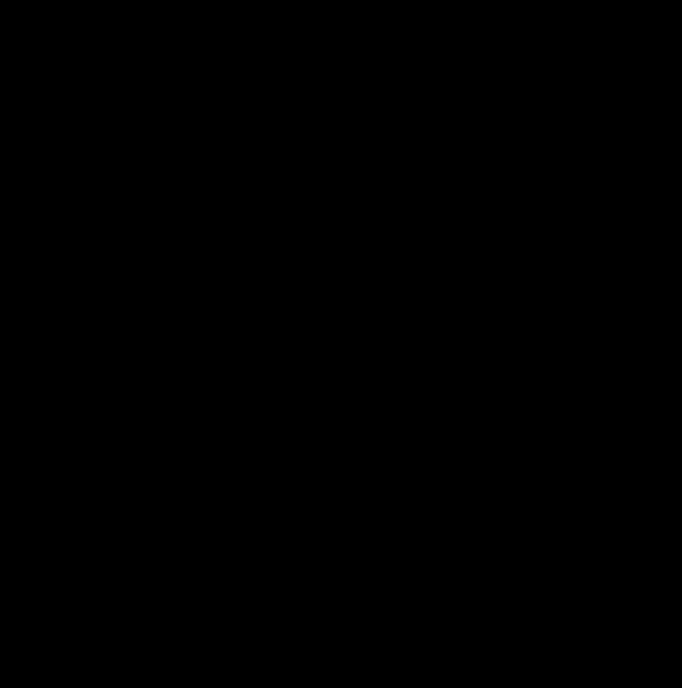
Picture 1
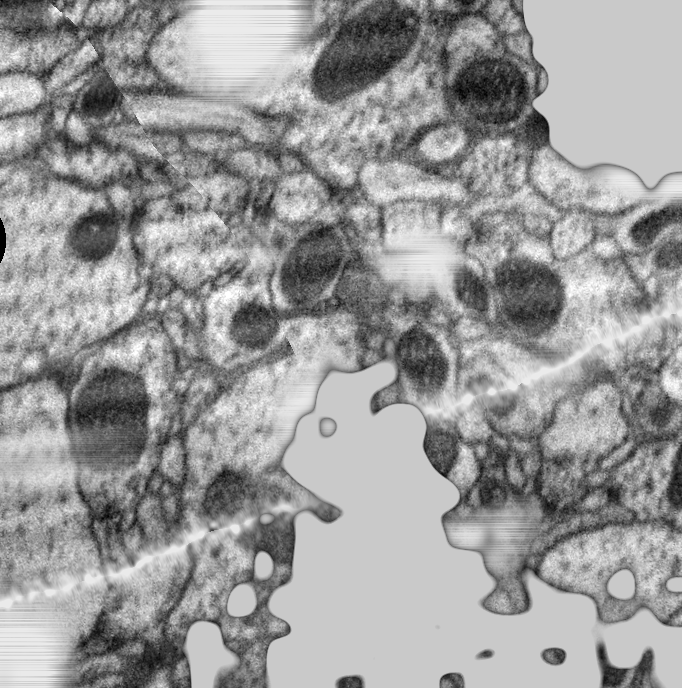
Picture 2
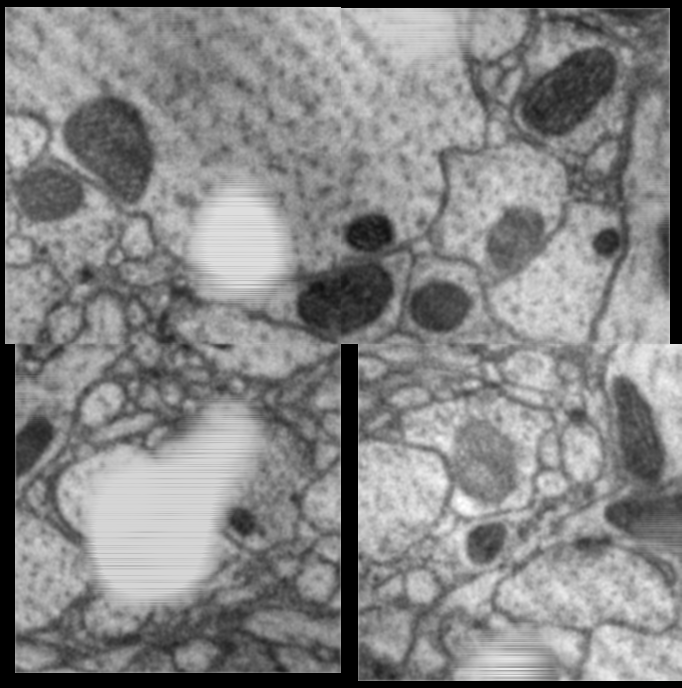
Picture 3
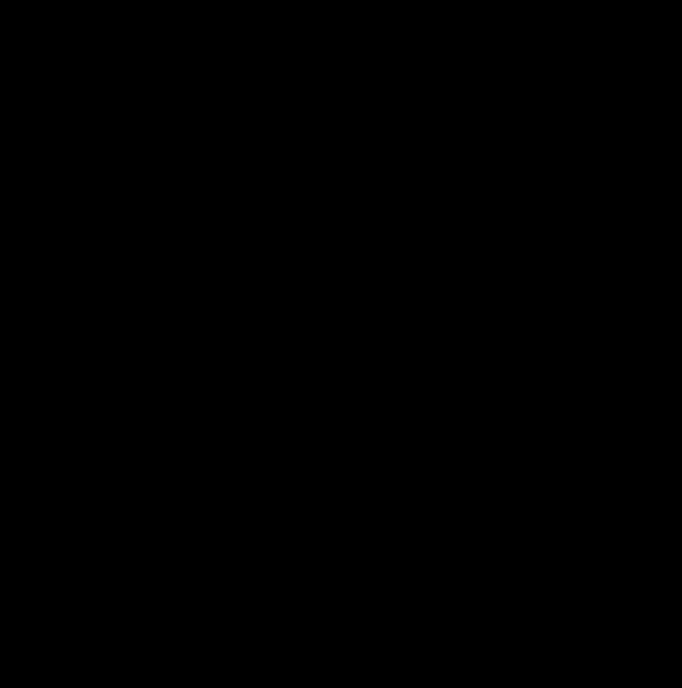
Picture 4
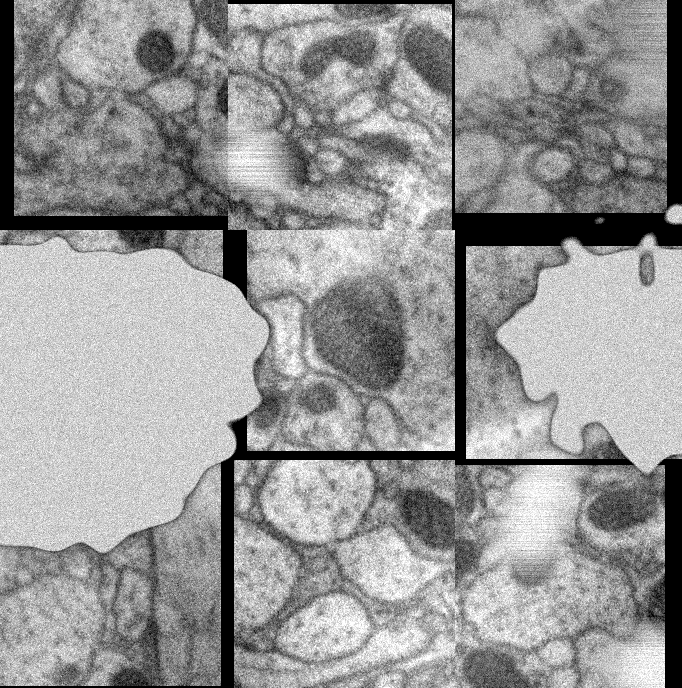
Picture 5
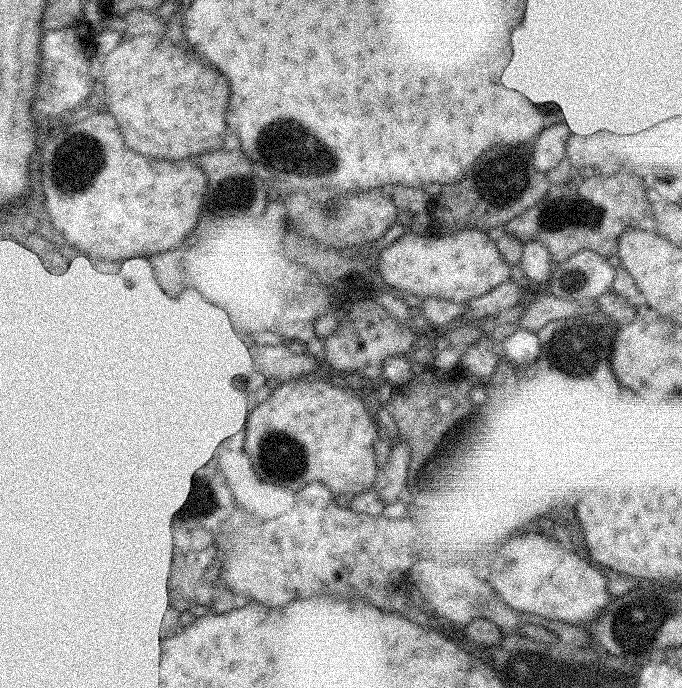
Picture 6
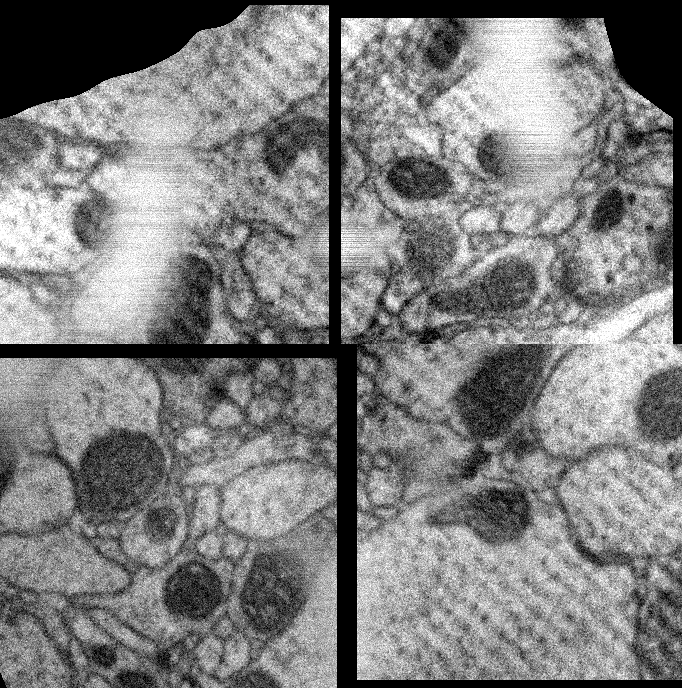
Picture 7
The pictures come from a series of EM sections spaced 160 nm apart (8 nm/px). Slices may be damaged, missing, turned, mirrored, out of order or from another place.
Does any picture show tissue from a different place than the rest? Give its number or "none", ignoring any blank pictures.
2

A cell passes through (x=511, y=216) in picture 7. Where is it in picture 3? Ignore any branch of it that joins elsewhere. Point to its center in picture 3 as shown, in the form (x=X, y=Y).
(x=581, y=451)

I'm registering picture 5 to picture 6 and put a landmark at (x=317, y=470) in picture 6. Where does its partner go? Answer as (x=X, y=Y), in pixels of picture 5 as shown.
(x=112, y=61)

